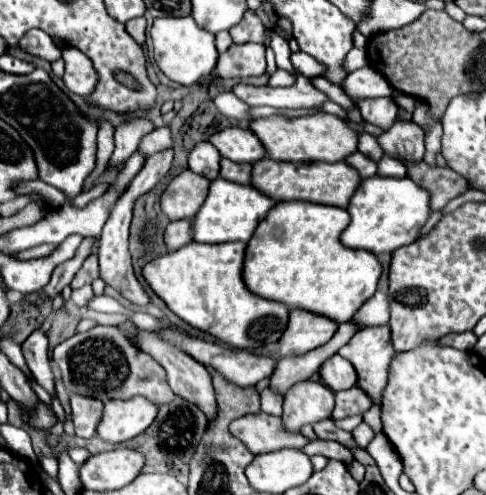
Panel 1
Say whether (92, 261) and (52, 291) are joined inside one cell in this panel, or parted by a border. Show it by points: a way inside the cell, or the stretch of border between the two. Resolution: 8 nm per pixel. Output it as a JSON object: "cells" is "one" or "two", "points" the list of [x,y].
{"cells":"two","points":[[70,285],[70,282],[72,282],[74,276],[82,267],[84,260],[86,260],[88,256],[91,256],[91,254]]}

